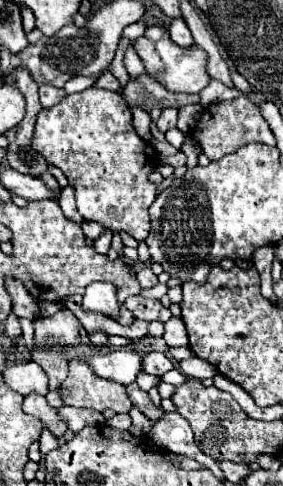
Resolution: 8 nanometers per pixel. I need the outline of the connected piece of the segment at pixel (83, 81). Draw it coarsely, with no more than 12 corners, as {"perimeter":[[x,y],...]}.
{"perimeter":[[102,75],[76,76],[63,89],[67,94],[92,87]]}

